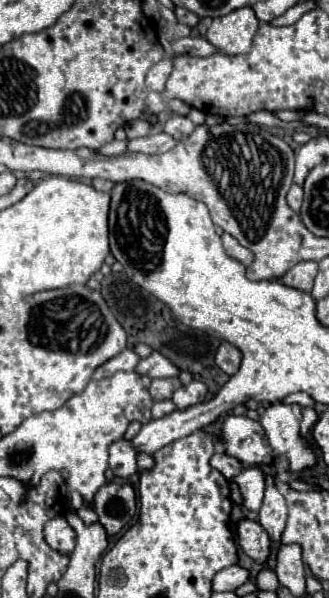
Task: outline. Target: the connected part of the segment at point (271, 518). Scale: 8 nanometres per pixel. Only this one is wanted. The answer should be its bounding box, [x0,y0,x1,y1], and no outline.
[259,476,287,542]

